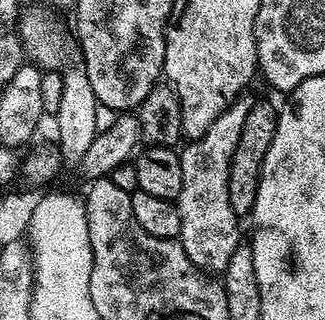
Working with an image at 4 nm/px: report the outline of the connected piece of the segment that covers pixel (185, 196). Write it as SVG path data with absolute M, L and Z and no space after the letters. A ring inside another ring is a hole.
M240 100L217 116L213 124L201 137L188 141L182 147L179 159L181 160L181 192L177 199L179 205L179 226L177 222L177 238L183 243L189 260L204 272L221 272L229 264L229 256L241 245L239 238L240 219L233 212L229 204L229 168L233 160L233 152L237 152L237 140L241 140L241 128L245 128L245 118L249 116L252 103Z

